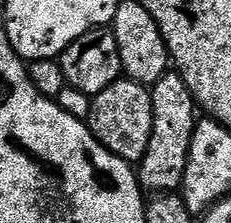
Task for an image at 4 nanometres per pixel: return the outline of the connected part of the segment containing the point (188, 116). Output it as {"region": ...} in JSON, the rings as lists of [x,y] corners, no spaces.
{"region":[[[167,74],[162,80],[152,85],[153,93],[153,134],[151,146],[139,165],[139,179],[141,187],[149,194],[173,194],[184,185],[185,171],[189,165],[189,151],[191,150],[193,135],[197,130],[199,119],[199,105],[193,99],[191,90],[185,84],[184,78],[179,74]]]}

